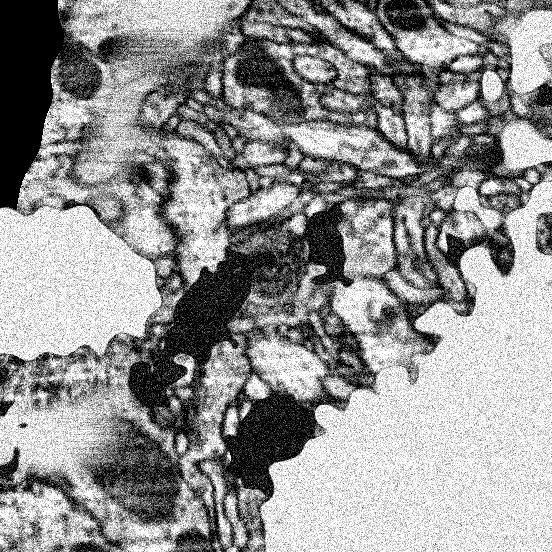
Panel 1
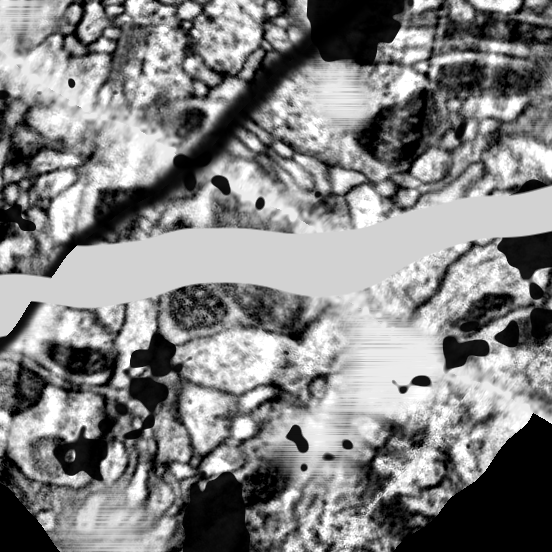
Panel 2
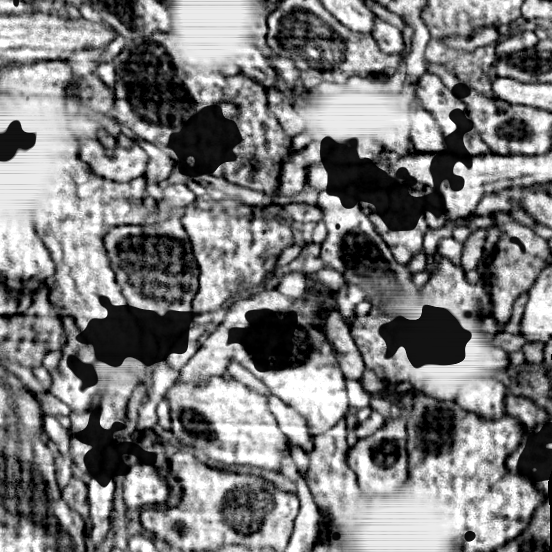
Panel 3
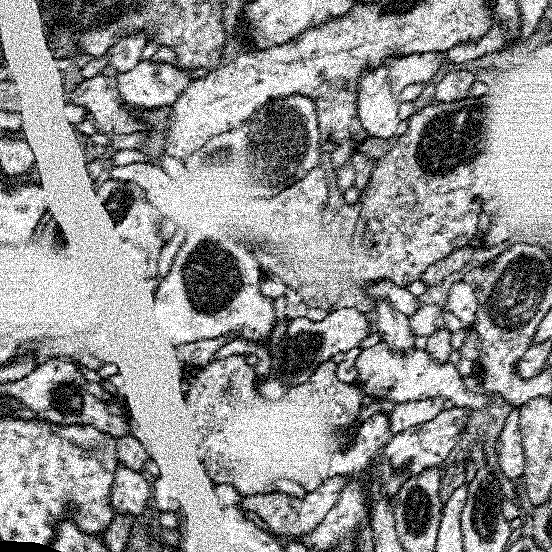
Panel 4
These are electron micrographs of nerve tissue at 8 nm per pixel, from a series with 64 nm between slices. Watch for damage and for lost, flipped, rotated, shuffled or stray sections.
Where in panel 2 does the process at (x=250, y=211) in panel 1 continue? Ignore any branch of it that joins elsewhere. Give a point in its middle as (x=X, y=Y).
(x=306, y=183)

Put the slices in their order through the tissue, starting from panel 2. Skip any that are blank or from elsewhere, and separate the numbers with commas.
2, 4, 3, 1

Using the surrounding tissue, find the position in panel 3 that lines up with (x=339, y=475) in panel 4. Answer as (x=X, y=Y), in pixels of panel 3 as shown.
(x=479, y=204)

